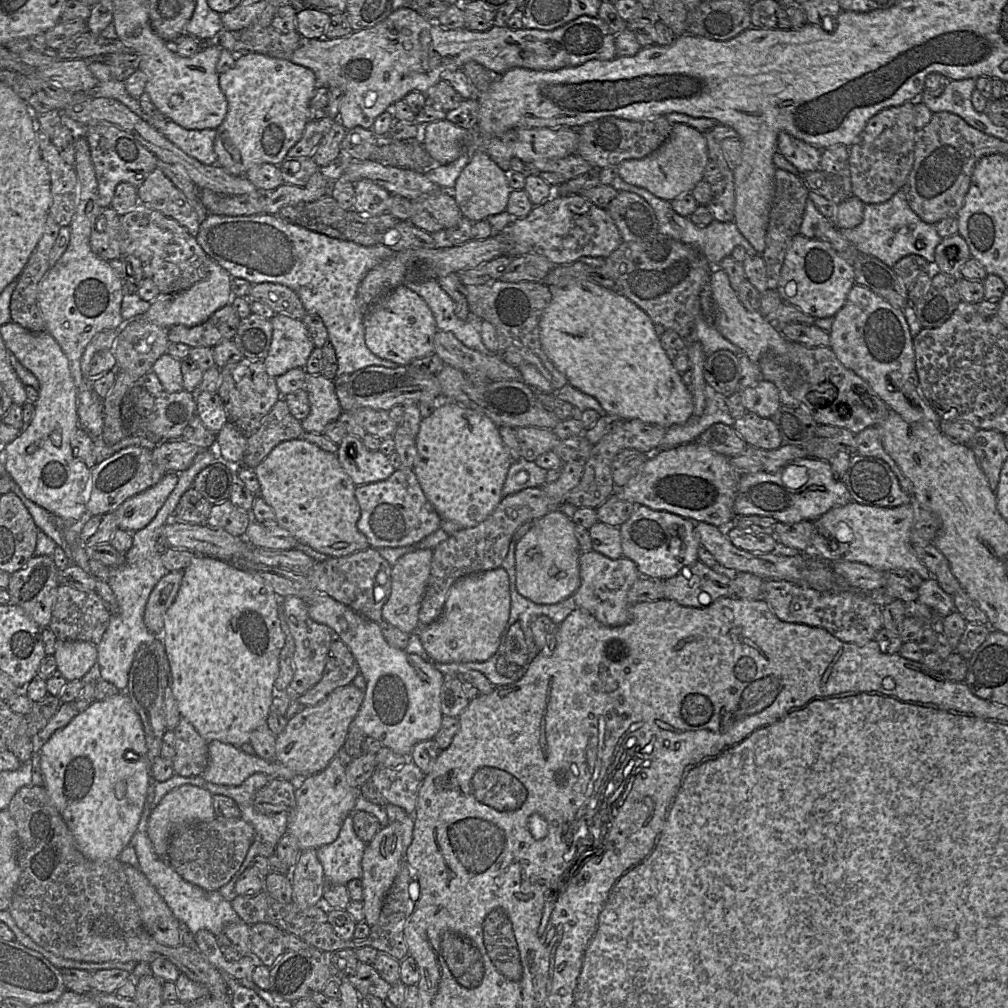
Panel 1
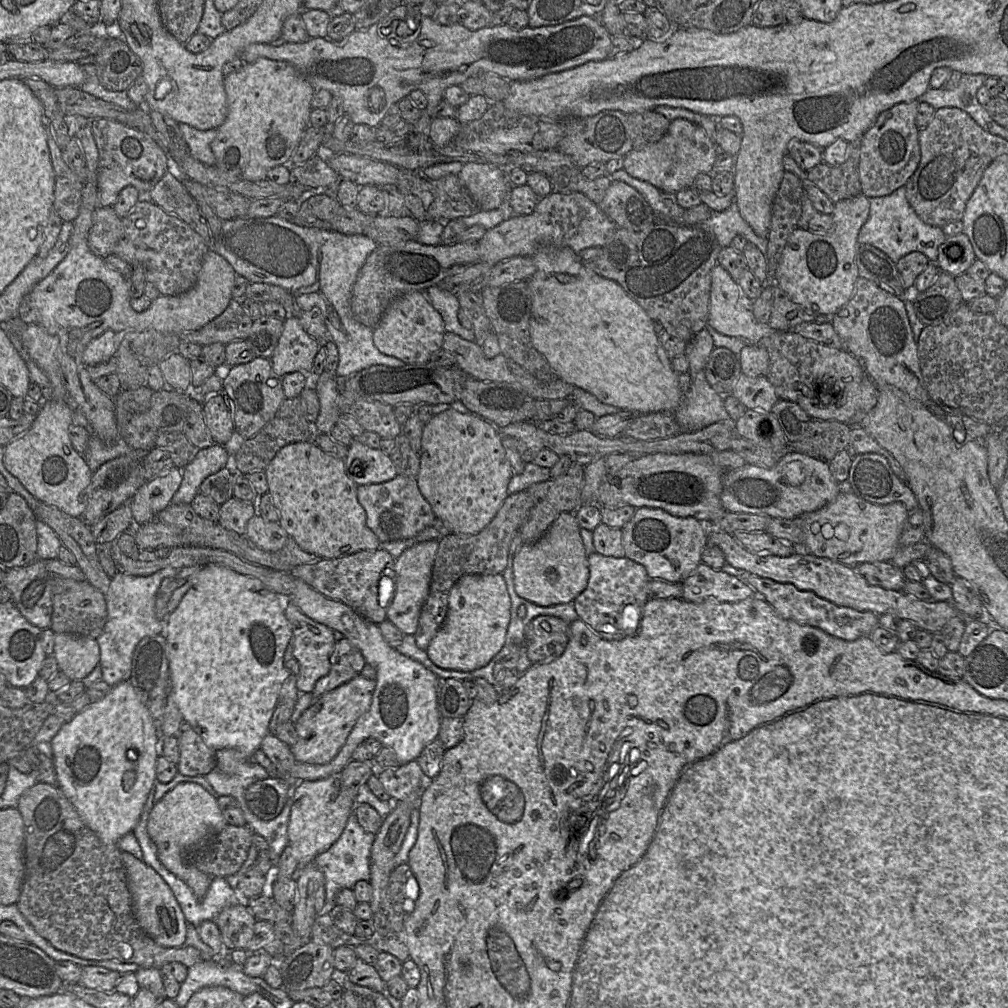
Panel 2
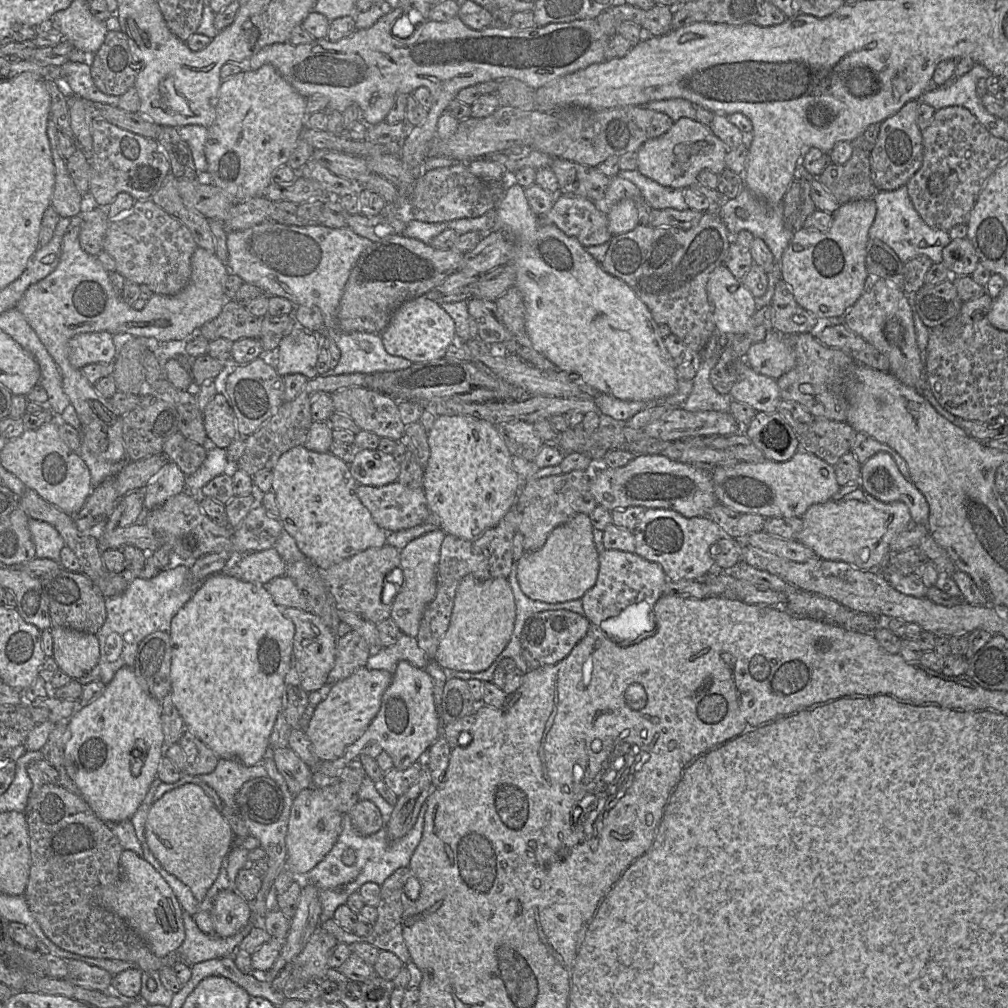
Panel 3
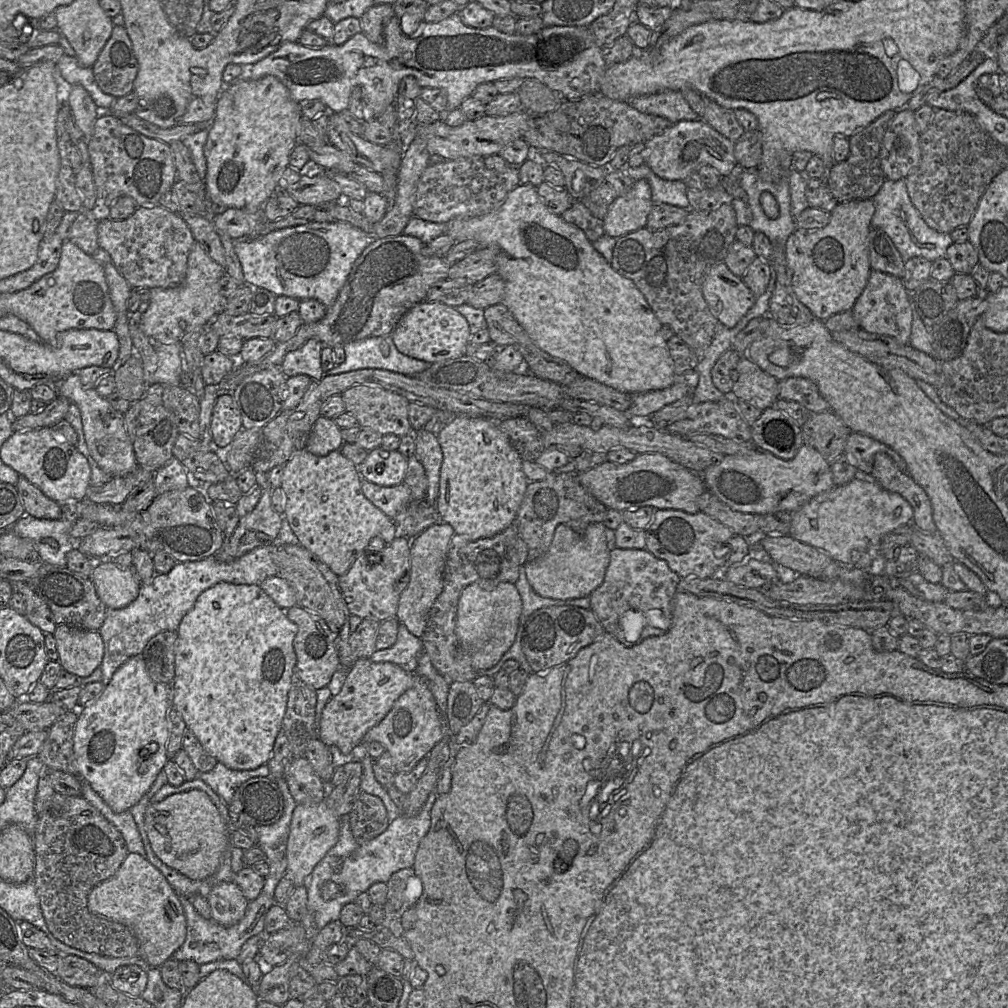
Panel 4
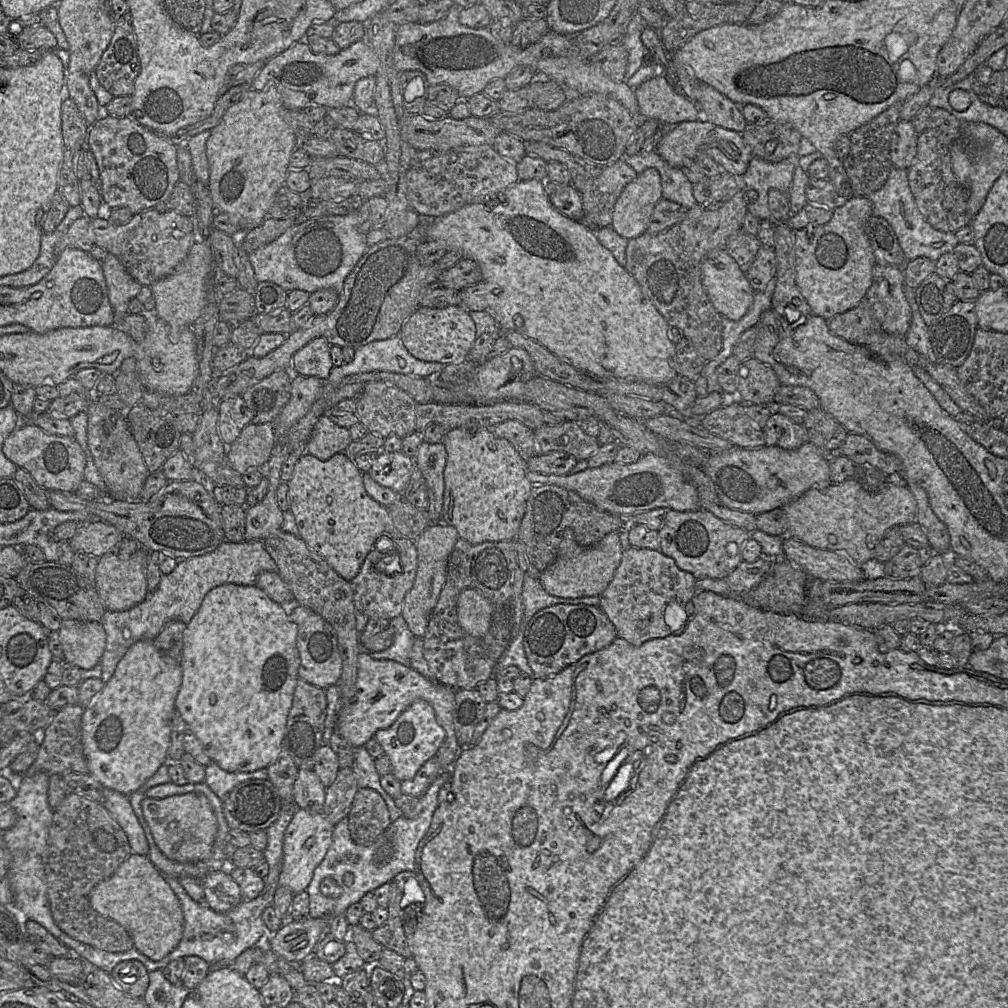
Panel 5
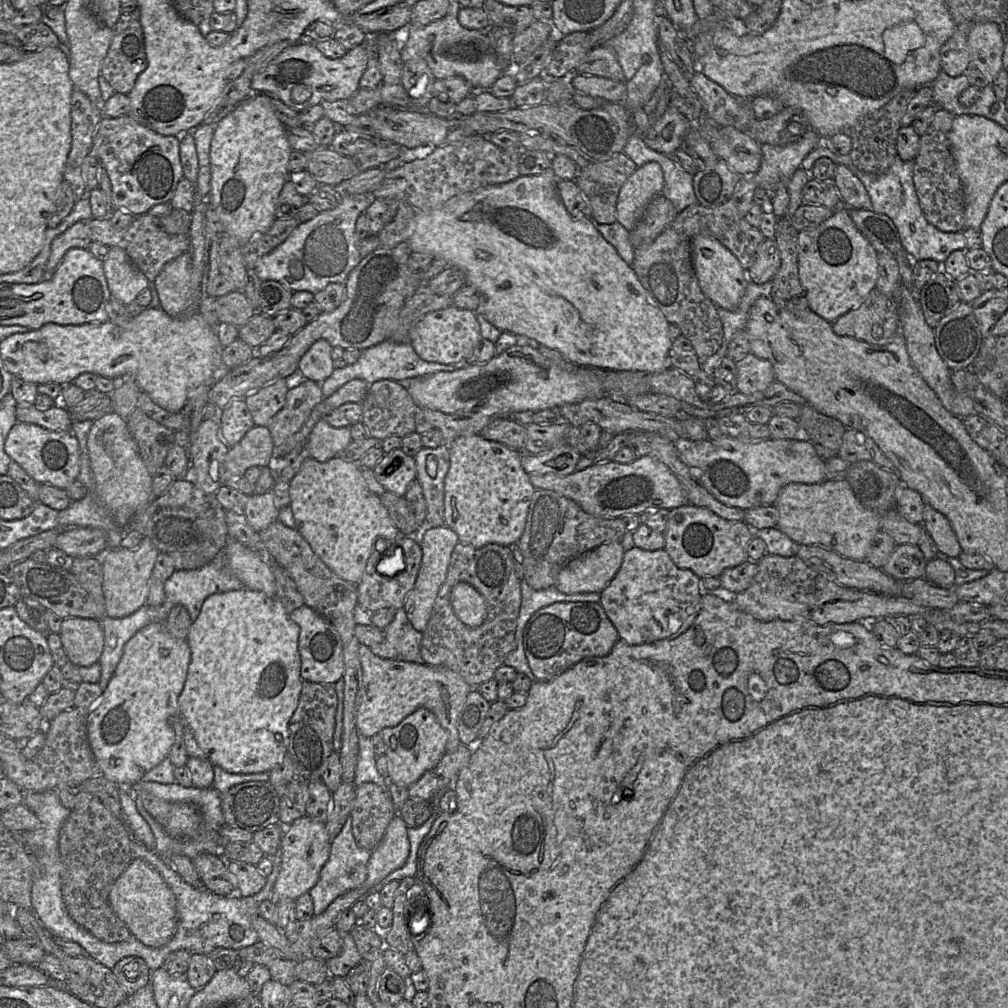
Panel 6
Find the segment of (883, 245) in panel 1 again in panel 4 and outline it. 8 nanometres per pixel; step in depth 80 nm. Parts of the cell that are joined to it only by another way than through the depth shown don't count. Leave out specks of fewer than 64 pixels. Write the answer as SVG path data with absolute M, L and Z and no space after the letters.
M886 179L872 201L875 213L871 227L882 229L891 238L903 262L913 257L924 257L932 263L945 258L947 248L953 243L950 233L938 232L926 224L909 197L905 179Z

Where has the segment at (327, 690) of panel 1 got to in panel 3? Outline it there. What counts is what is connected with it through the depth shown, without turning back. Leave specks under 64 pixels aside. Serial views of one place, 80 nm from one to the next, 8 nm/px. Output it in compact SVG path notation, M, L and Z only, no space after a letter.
M356 631L337 638L335 664L327 677L326 684L333 685L365 667L371 655L366 640Z

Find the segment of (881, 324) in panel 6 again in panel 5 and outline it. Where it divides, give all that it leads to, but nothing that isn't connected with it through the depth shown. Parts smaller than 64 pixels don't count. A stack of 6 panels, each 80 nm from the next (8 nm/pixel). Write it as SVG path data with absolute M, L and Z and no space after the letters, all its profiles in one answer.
M865 297L858 306L827 320L827 326L837 337L864 346L867 346L869 333L882 331L881 323Z

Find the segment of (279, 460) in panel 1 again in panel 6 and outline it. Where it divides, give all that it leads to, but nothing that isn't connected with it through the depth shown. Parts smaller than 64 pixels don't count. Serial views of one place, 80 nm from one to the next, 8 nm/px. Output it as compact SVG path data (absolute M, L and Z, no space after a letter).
M337 455L326 462L309 457L290 483L290 507L298 532L340 578L357 584L378 538L390 543L401 535L380 496L368 488L359 465Z

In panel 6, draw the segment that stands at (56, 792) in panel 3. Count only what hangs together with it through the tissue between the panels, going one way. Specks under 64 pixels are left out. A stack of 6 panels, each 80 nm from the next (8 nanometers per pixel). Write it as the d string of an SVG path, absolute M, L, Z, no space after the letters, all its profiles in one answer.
M78 791L75 806L59 832L62 861L62 896L70 917L96 938L107 943L125 941L131 932L115 913L109 894L115 881L132 860L132 834L94 794Z

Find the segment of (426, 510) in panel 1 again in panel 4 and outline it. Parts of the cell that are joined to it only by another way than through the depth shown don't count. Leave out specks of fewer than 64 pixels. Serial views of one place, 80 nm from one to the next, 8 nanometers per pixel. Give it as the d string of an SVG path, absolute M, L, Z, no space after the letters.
M362 479L361 490L374 506L392 520L410 504L415 504L412 501L410 489L403 483L383 487Z

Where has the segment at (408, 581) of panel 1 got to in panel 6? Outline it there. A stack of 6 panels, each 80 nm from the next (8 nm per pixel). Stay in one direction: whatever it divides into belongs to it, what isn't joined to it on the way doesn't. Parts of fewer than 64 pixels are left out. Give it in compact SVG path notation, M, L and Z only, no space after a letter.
M447 525L432 527L426 526L419 534L419 543L422 549L422 560L413 588L408 592L403 609L412 627L423 633L430 619L435 599L443 584L454 547L459 542L459 537Z

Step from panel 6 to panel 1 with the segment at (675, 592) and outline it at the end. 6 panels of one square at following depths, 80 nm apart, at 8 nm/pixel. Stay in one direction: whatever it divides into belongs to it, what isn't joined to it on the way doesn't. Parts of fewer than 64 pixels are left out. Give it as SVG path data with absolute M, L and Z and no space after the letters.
M591 550L580 554L579 569L581 584L572 595L577 607L604 625L619 626L625 623L630 606L628 591L641 577L635 562L623 556L618 559L611 559Z

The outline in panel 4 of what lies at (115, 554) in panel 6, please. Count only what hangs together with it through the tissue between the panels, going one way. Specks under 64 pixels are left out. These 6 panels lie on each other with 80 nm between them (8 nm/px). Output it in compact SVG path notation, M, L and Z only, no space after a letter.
M100 557L101 562L92 573L92 581L95 586L98 597L108 608L120 609L133 602L140 591L141 580L130 567L121 568L107 557Z

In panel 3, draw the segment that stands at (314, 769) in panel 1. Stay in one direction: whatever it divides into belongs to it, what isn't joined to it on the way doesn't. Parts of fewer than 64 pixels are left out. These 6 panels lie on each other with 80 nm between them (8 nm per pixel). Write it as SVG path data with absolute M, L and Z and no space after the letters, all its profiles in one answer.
M366 666L357 669L349 677L331 685L327 696L318 704L305 734L321 761L340 758L346 748L353 744L368 728L381 706L384 691L392 681L386 670L370 670Z

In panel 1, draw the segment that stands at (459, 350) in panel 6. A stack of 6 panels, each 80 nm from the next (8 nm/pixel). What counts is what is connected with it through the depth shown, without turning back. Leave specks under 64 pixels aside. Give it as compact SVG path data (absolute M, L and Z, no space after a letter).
M400 285L374 302L363 317L368 349L379 358L398 365L434 354L434 335L438 331L433 313L425 300L405 285Z

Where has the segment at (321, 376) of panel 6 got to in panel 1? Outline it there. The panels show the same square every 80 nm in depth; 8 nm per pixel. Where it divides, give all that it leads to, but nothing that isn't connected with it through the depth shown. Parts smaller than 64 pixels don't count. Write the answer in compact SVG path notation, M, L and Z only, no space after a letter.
M275 314L270 320L273 328L272 339L268 354L263 359L268 375L276 378L290 369L305 368L315 345L303 321L283 314Z

